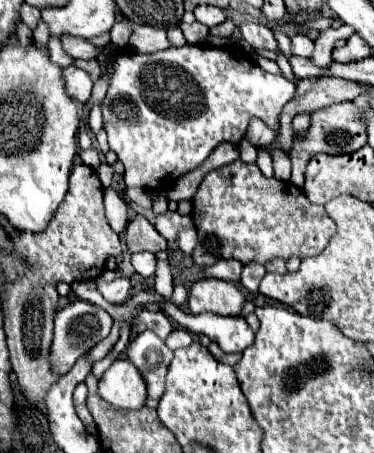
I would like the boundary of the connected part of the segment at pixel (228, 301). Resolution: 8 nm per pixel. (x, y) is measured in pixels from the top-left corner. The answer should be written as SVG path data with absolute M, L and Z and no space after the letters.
M203 279L193 283L189 291L187 307L191 315L199 313L215 313L215 315L239 315L245 305L245 295L235 283L217 281L217 279Z

